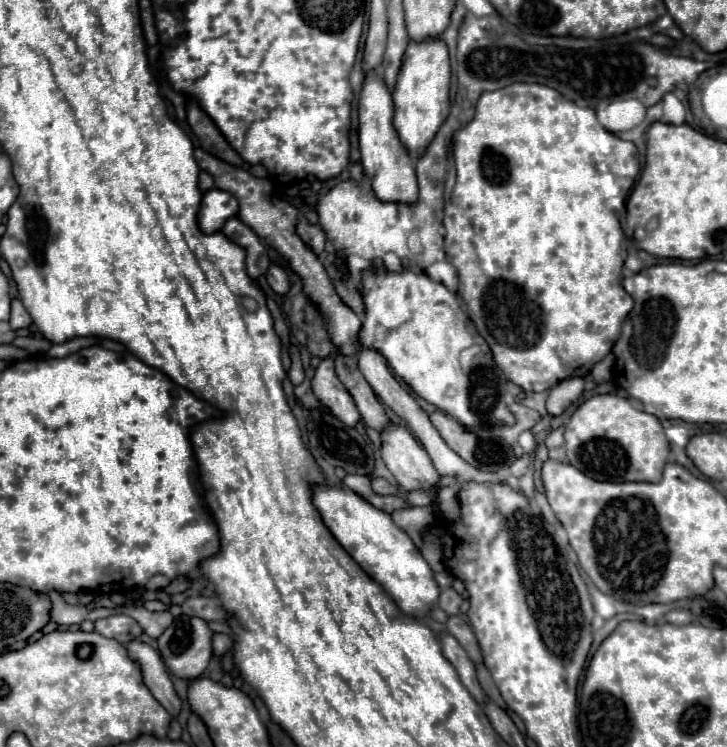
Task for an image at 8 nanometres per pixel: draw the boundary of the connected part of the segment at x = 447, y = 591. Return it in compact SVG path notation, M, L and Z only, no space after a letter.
M444 588L444 590L440 592L438 606L440 606L446 614L458 614L460 602L462 602L462 596L460 596L454 588Z

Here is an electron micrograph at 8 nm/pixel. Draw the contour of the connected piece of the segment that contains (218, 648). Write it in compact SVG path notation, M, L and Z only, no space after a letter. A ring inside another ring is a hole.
M214 634L212 648L214 648L214 654L216 656L224 656L226 652L230 652L234 648L234 640L228 634Z

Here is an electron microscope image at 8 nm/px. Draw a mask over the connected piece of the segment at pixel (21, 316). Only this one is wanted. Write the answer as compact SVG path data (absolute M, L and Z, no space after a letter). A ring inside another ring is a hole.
M12 300L12 314L10 314L10 328L18 330L18 328L28 328L32 324L30 314L26 312L26 308L22 306L20 300Z

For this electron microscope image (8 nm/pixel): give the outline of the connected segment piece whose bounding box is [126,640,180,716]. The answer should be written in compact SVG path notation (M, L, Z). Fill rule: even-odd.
M134 640L134 642L128 642L126 644L126 650L128 650L128 656L138 664L138 668L142 670L142 676L144 676L144 684L150 688L152 696L172 714L172 716L178 716L180 712L180 698L176 696L174 688L172 688L172 680L166 672L166 666L160 658L160 654L140 642L140 640Z

